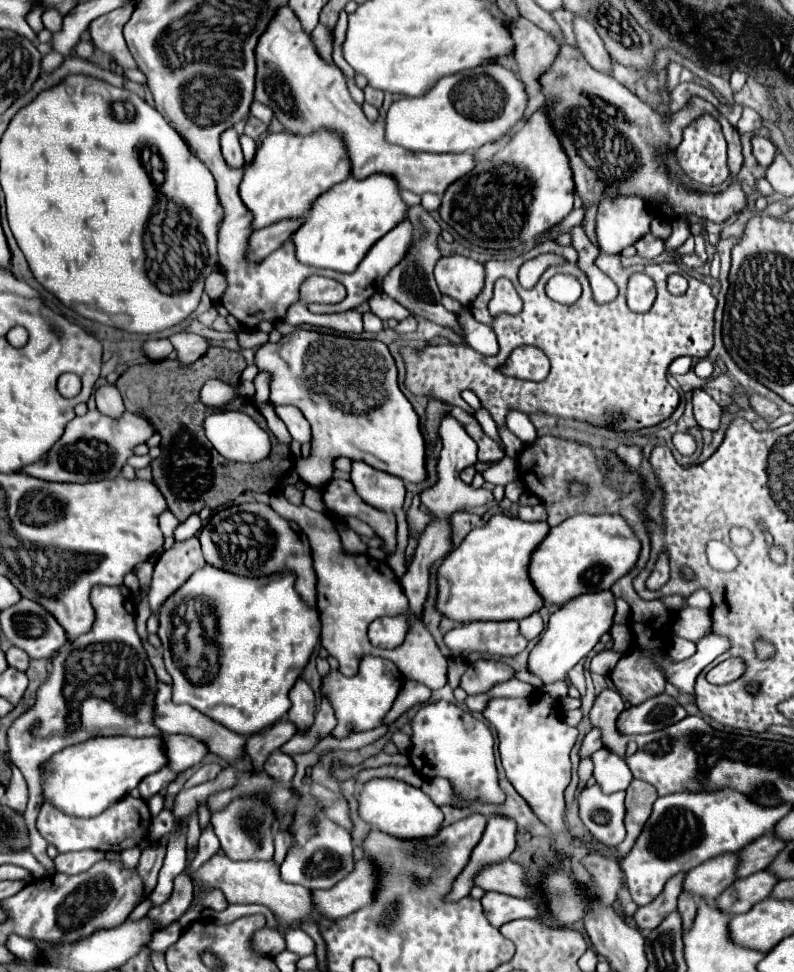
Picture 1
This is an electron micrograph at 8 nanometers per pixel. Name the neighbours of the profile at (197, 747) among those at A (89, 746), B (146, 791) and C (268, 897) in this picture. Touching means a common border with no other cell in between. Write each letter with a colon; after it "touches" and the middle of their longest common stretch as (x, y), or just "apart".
A: touches (165, 751)
B: touches (172, 770)
C: apart

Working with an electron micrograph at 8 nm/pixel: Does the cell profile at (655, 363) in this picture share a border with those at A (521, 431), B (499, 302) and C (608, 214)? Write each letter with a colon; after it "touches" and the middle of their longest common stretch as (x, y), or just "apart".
A: touches (514, 410)
B: touches (517, 293)
C: touches (609, 253)

